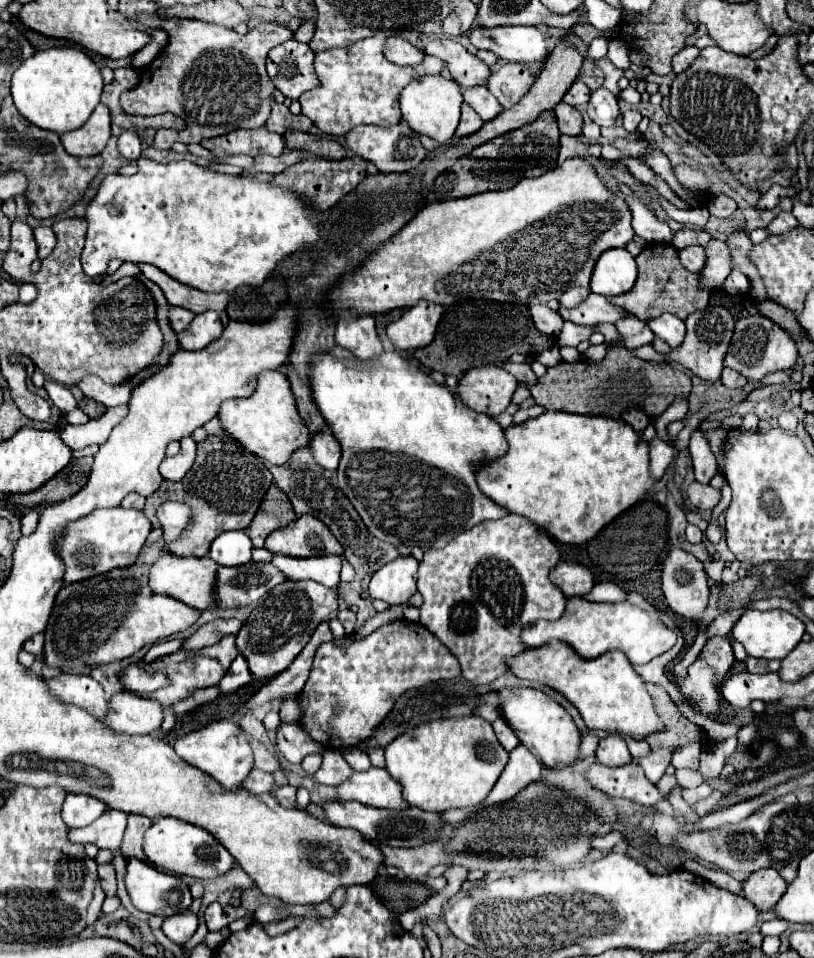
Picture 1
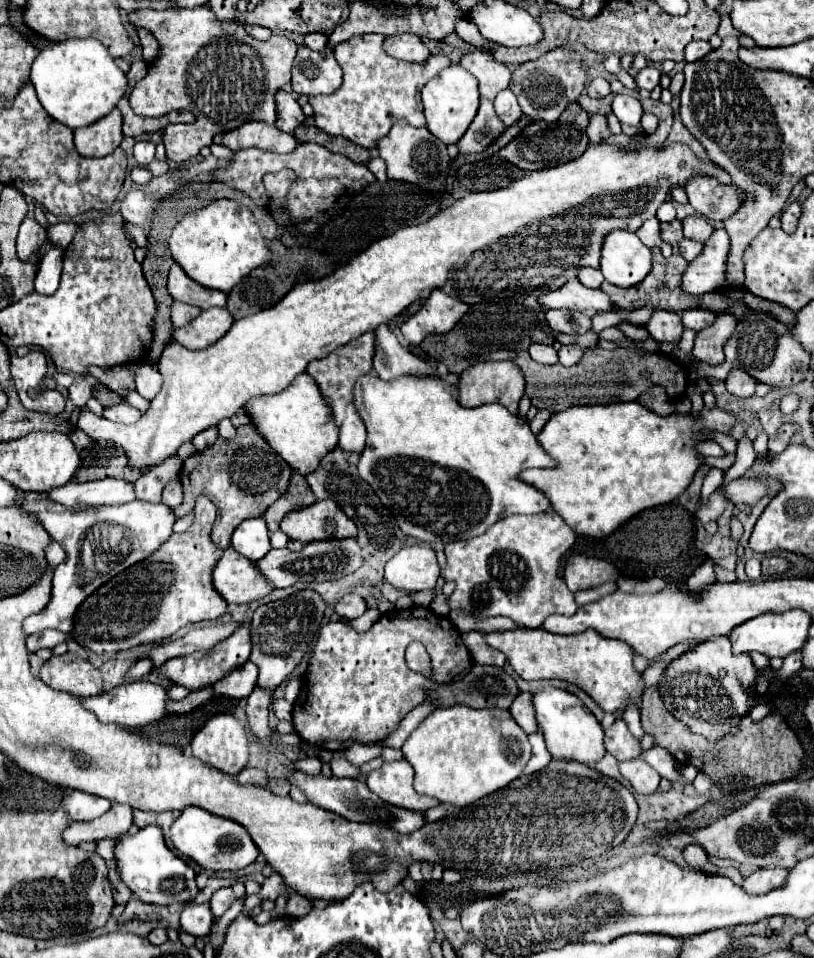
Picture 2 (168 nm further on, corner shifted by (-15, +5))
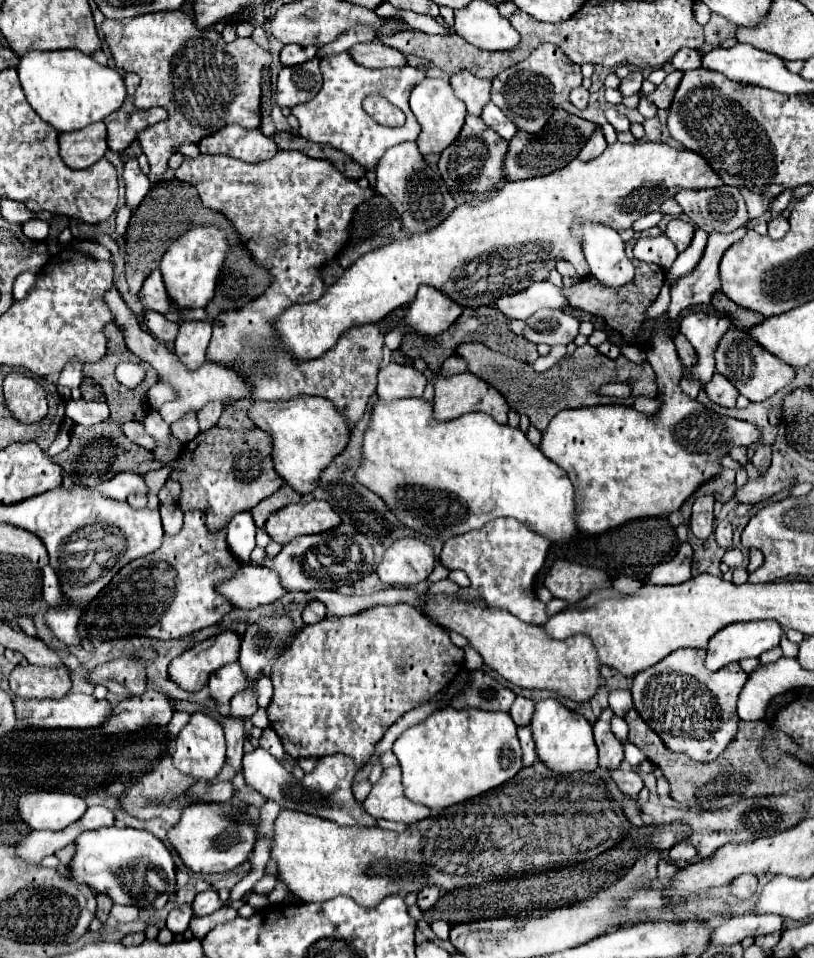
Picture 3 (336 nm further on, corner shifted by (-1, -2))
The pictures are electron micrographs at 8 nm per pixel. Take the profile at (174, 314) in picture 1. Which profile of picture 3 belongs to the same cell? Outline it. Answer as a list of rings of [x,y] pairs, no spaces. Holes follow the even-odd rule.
[[[148,311],[148,313],[144,315],[144,325],[148,327],[148,331],[150,331],[156,339],[160,339],[160,341],[164,341],[164,343],[172,343],[172,341],[176,339],[176,333],[178,333],[178,327],[180,327],[180,323],[168,321],[164,315],[160,315],[160,313],[156,313],[156,311]]]

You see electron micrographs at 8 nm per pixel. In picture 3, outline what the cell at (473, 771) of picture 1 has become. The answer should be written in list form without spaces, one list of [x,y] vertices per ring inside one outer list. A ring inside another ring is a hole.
[[[444,707],[428,715],[418,725],[408,727],[392,747],[394,755],[402,767],[402,785],[404,795],[414,801],[422,803],[430,809],[446,809],[450,805],[462,803],[470,797],[486,793],[510,777],[514,777],[522,769],[522,751],[516,737],[516,725],[508,713],[502,711],[482,711],[482,709],[462,709],[456,711],[452,707]]]

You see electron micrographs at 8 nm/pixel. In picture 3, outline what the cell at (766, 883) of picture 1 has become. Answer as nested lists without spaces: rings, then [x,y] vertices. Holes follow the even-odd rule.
[[[754,875],[736,877],[730,883],[730,891],[738,899],[750,899],[750,897],[754,897],[756,895],[756,889],[758,889],[758,877],[754,877]]]

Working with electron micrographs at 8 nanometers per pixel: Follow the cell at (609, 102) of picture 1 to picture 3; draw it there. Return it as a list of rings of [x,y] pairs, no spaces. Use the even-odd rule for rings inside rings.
[[[608,107],[608,109],[604,111],[604,115],[606,115],[608,123],[610,123],[616,131],[628,131],[628,129],[630,129],[628,117],[626,117],[622,111],[618,111],[616,107]]]

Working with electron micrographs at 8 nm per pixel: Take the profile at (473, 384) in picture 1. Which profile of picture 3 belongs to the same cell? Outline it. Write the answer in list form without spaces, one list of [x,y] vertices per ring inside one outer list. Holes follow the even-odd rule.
[[[426,368],[423,374],[426,378],[433,380],[434,417],[438,421],[450,421],[450,419],[456,419],[470,411],[482,411],[482,413],[488,413],[494,421],[506,423],[506,415],[510,409],[506,399],[492,385],[486,385],[486,381],[482,381],[480,377],[474,377],[474,373],[466,371],[466,373],[452,375],[452,377],[442,377]]]

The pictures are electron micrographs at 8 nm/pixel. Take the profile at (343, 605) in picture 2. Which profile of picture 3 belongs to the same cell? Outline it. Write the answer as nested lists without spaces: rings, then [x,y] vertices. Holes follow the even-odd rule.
[[[312,601],[306,605],[304,613],[302,613],[302,619],[304,623],[318,623],[326,617],[326,605],[320,603],[320,601]]]

